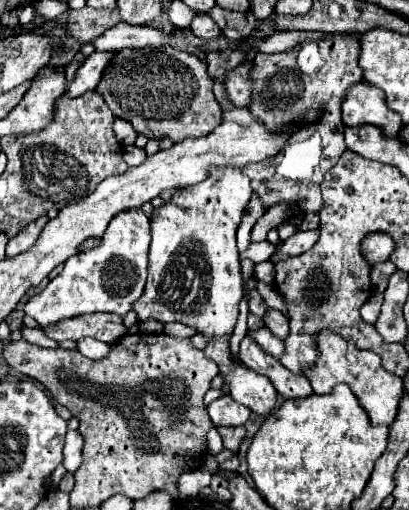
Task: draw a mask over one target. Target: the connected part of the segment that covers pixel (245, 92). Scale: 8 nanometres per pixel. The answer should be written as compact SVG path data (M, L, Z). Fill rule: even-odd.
M237 66L233 72L229 72L227 76L227 84L225 90L229 94L229 100L239 106L239 108L247 108L249 98L251 98L251 84L249 84L249 68L247 66Z

